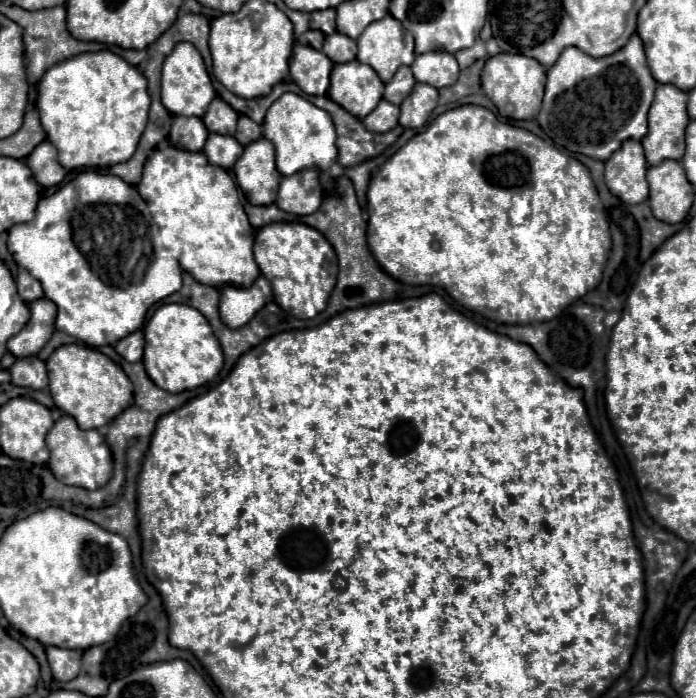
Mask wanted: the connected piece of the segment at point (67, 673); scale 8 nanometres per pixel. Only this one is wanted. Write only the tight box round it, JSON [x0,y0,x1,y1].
[47,646,83,682]

